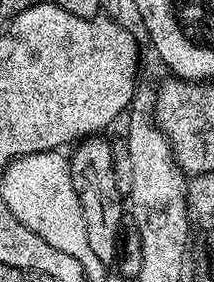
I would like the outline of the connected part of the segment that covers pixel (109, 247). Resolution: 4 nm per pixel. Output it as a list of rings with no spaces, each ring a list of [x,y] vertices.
[[[87,138],[74,145],[70,153],[71,177],[73,190],[77,190],[77,198],[81,202],[81,214],[85,214],[85,235],[93,254],[101,258],[104,266],[116,263],[115,255],[119,245],[119,227],[125,215],[125,197],[117,190],[114,177],[112,141],[103,138]]]

